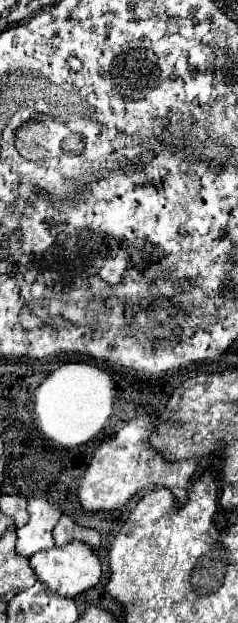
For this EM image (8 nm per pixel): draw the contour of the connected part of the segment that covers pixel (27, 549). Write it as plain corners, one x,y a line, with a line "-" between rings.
32,497
28,499
28,513
30,521
18,529
18,543
16,543
18,545
16,551
26,557
34,555
36,551
54,547
52,529
60,519
62,511
52,501
46,501
42,497

